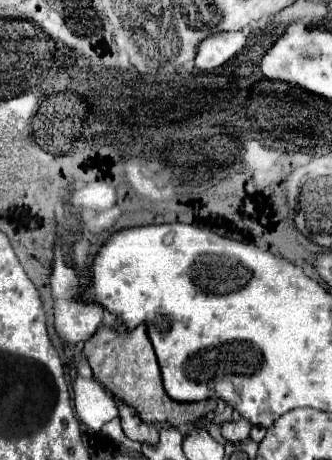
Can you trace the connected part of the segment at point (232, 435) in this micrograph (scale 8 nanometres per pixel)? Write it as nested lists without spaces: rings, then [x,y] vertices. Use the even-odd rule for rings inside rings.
[[[244,419],[240,421],[226,421],[226,423],[220,423],[220,431],[222,431],[222,437],[230,443],[238,443],[238,441],[244,441],[248,439],[248,433],[250,433],[252,425]]]

